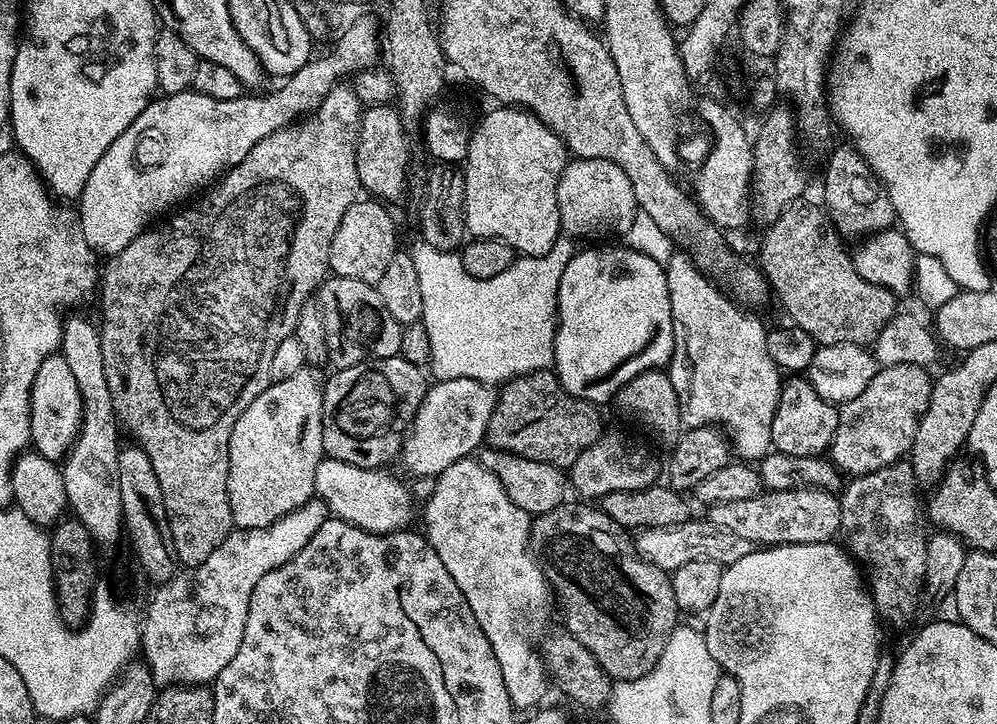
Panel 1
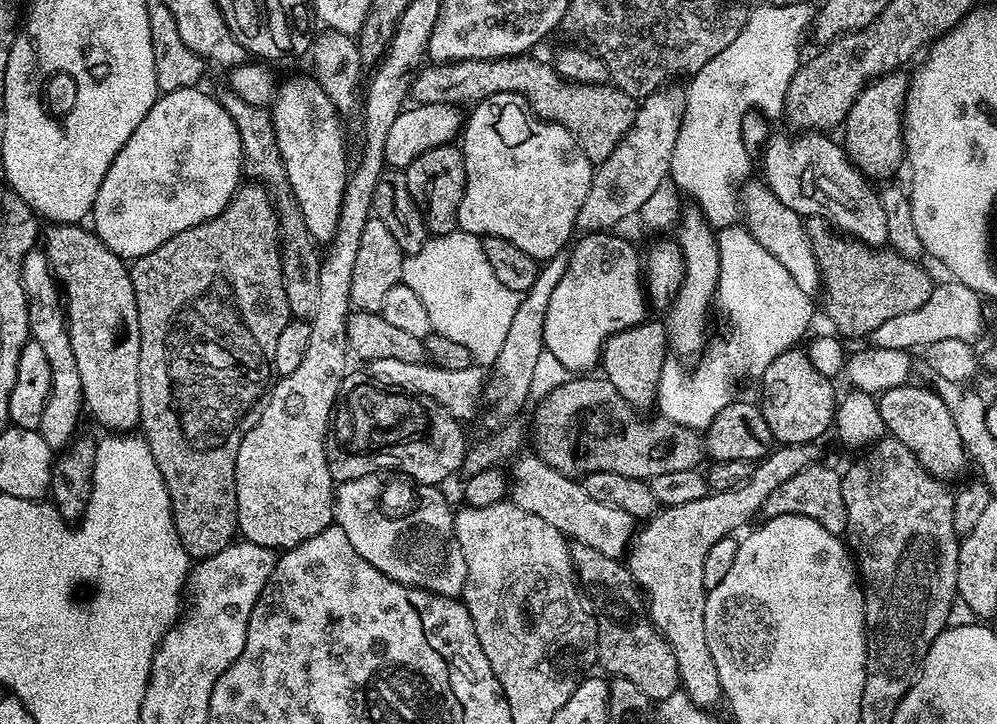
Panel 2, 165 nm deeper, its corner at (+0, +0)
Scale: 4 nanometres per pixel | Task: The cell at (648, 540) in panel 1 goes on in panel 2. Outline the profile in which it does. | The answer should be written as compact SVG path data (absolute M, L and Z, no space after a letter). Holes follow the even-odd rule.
M535 454L526 455L521 455L516 461L521 460L510 471L511 503L530 514L538 514L538 518L550 522L550 526L554 526L554 530L558 530L565 538L590 546L590 550L598 550L606 554L606 558L623 561L638 528L637 517L626 514L626 510L618 510L618 506L590 498L579 479L546 466L546 462L542 462Z

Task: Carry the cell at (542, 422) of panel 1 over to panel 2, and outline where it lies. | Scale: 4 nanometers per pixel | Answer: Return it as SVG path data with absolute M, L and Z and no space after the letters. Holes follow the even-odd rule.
M580 374L575 378L570 378L567 383L558 386L558 390L554 390L554 394L550 394L544 400L539 401L536 407L536 448L535 455L539 456L542 462L546 462L546 466L550 466L554 470L558 470L562 474L573 478L583 478L594 474L595 472L609 472L610 474L626 474L626 478L638 478L639 480L647 480L649 482L658 474L670 474L673 470L690 470L691 468L699 469L700 459L705 459L706 449L701 436L701 433L694 428L687 428L678 422L670 422L664 416L653 415L653 420L647 420L647 415L641 414L637 409L632 408L630 402L626 402L614 386L605 378L595 380L595 375Z

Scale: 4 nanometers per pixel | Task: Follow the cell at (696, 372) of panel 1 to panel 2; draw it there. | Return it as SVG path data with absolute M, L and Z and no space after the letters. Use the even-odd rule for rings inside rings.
M689 206L683 209L680 223L678 225L678 243L680 245L681 256L684 259L684 281L681 282L681 288L678 289L676 296L673 298L670 307L667 309L666 325L668 329L668 343L671 351L677 357L684 356L699 357L705 351L706 339L704 335L708 332L708 311L713 311L714 301L716 299L716 287L718 286L718 242L716 241L716 232L708 224L708 220L696 206Z

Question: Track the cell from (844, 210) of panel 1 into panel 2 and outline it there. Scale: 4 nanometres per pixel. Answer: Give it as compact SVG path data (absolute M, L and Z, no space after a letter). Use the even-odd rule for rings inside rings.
M903 71L885 72L866 83L842 125L842 147L849 160L868 178L892 176L906 159L904 150L904 99L908 93L907 75Z

